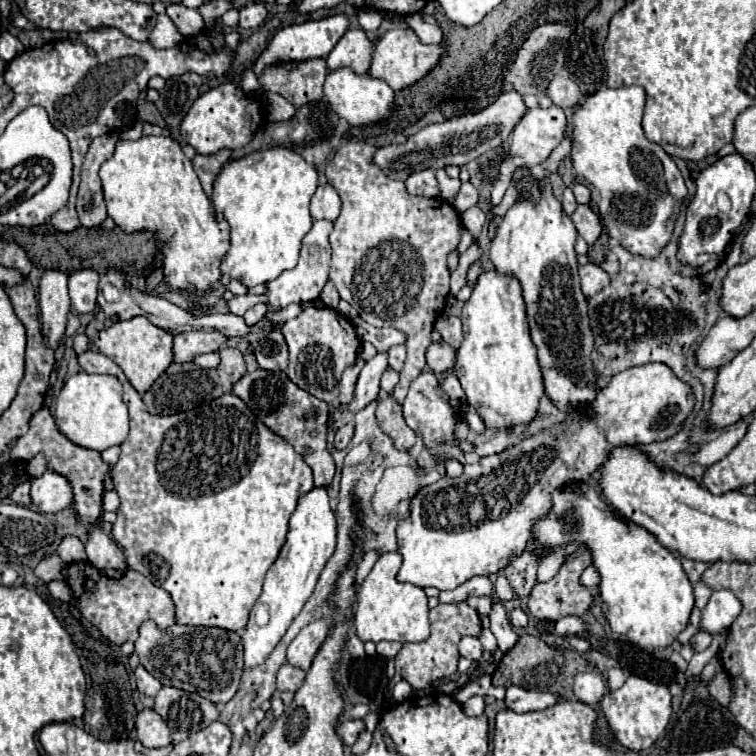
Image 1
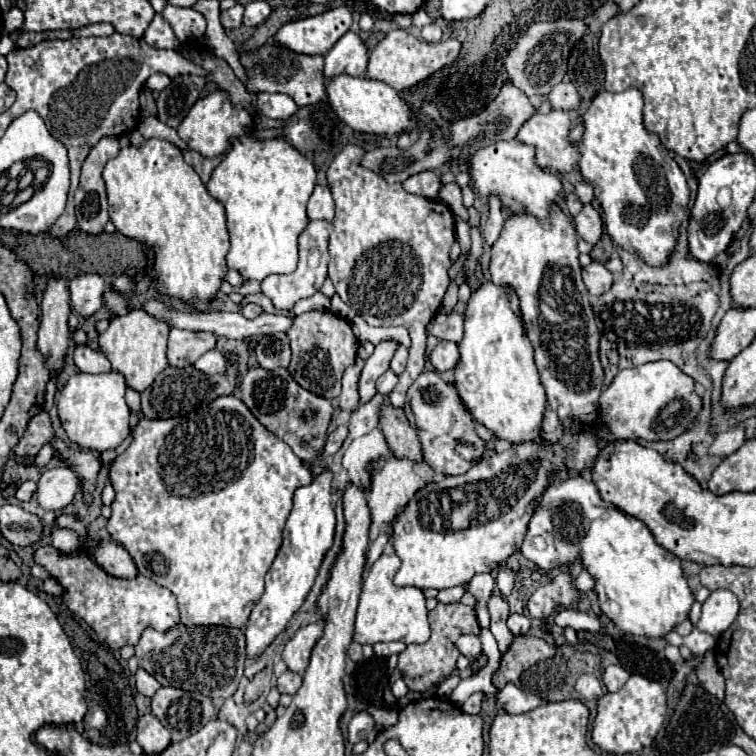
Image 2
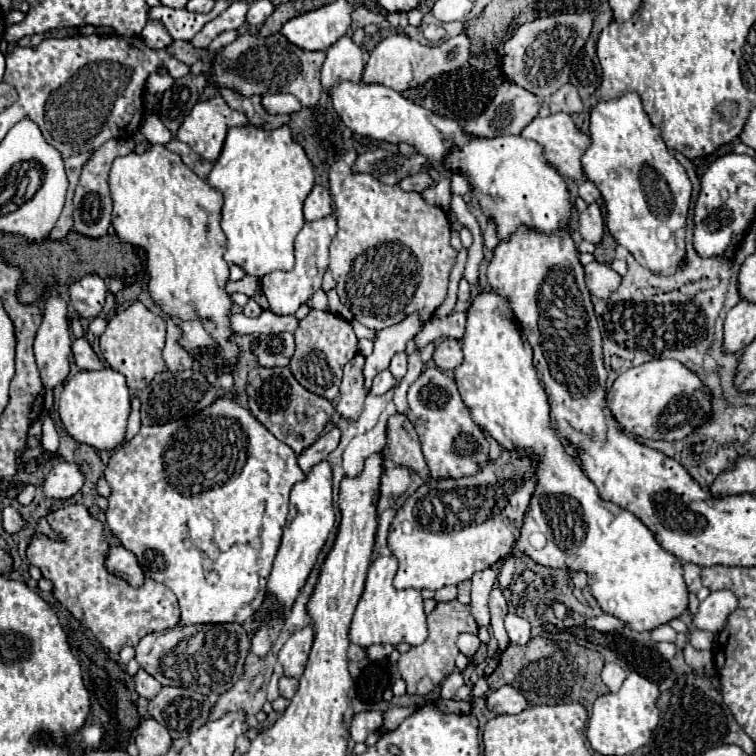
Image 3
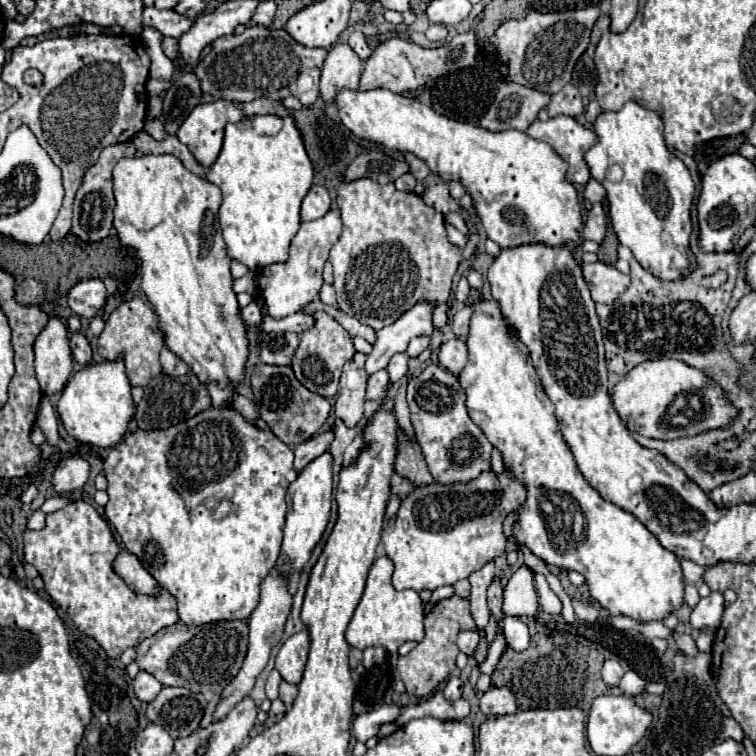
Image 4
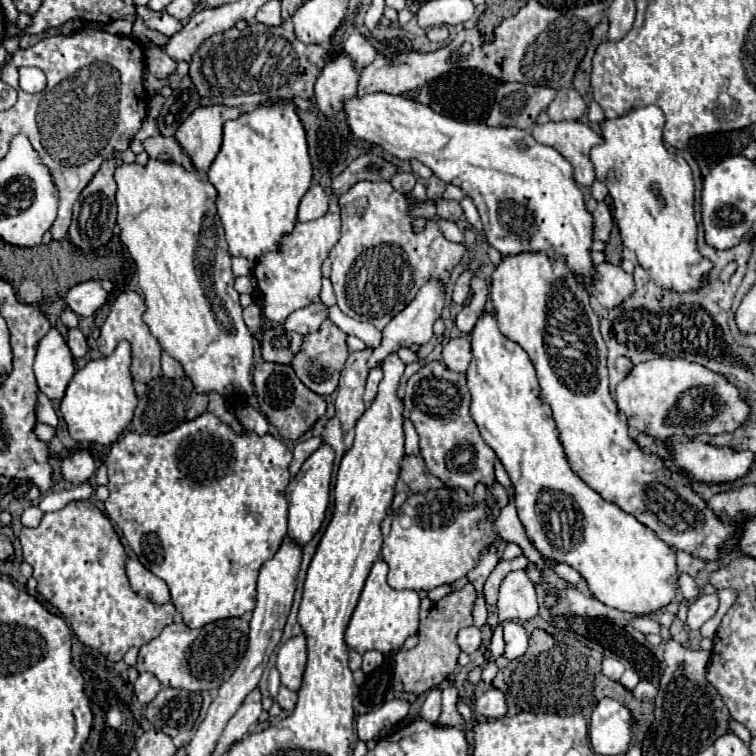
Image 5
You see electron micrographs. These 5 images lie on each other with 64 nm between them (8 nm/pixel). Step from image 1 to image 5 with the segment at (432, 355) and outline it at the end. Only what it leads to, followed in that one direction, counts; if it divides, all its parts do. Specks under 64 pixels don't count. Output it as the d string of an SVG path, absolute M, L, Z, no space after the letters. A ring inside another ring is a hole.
M452 338L442 352L444 364L454 370L454 372L466 372L472 360L472 348L470 348L470 340L468 338Z

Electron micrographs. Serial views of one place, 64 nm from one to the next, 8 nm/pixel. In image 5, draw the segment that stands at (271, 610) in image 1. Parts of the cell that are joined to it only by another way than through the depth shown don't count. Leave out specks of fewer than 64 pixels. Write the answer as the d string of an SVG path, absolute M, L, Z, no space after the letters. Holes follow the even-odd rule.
M320 444L320 448L316 448L306 462L302 464L302 468L298 470L298 474L290 480L288 488L286 488L286 500L290 506L290 516L288 516L288 536L294 538L300 546L304 546L306 542L312 540L312 536L318 532L322 520L324 520L324 512L328 508L330 502L330 478L332 478L332 466L334 466L334 450L328 444Z

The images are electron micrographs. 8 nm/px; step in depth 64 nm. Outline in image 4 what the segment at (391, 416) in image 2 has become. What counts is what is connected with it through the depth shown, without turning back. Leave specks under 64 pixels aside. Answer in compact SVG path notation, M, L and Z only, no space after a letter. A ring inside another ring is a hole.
M400 432L398 436L398 458L396 458L396 472L404 478L408 478L414 486L426 486L432 484L434 478L428 472L424 454L416 442L408 442L408 438Z

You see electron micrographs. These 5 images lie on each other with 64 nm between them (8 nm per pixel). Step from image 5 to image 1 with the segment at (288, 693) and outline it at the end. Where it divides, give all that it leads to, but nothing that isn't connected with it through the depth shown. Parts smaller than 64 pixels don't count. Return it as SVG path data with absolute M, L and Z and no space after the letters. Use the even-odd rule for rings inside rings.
M284 664L278 670L278 692L284 692L284 690L296 692L304 684L304 678L306 678L306 672L304 670L294 668L290 664Z

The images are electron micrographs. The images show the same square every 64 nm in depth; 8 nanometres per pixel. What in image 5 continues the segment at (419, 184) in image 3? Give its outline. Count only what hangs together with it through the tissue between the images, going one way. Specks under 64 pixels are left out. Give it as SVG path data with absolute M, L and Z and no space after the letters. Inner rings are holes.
M398 172L398 174L394 174L394 176L390 178L390 184L392 184L398 192L408 194L408 192L412 192L412 188L414 188L414 184L416 184L416 176L414 176L412 172Z

